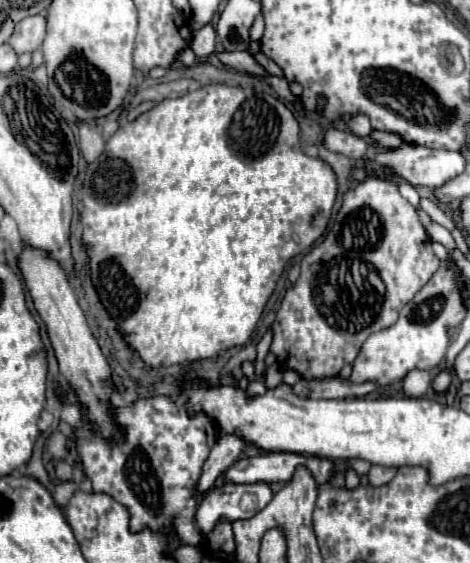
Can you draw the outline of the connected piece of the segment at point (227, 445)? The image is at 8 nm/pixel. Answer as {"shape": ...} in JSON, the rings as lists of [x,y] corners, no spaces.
{"shape":[[[222,436],[222,438],[214,444],[208,460],[206,460],[204,466],[202,466],[202,476],[200,476],[200,480],[196,482],[196,494],[198,494],[198,496],[200,496],[200,494],[206,494],[206,492],[214,486],[216,478],[218,478],[226,468],[230,468],[230,466],[234,464],[234,460],[240,456],[240,452],[244,450],[244,446],[246,446],[246,442],[240,440],[238,436]]]}

